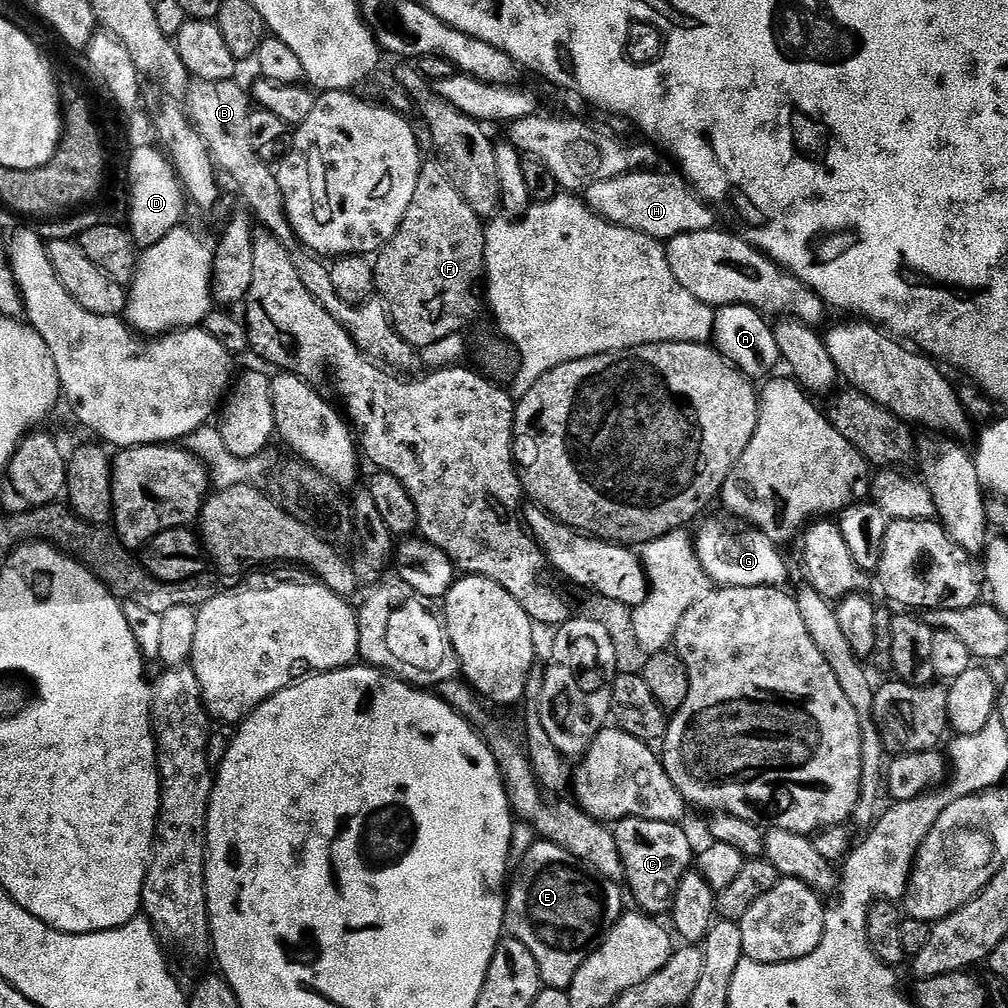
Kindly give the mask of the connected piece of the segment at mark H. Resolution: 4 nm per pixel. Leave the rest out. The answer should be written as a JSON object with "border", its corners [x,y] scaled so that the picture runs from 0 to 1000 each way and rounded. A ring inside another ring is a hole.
{"border":[[[651,170],[623,171],[620,175],[594,179],[578,188],[577,197],[584,208],[593,211],[598,218],[604,218],[613,224],[621,224],[621,228],[633,228],[633,232],[641,232],[656,240],[662,240],[671,234],[686,230],[704,230],[711,225],[710,214],[706,211],[709,209],[699,199],[695,198],[674,174],[671,174],[672,176],[662,175],[659,171]]]}

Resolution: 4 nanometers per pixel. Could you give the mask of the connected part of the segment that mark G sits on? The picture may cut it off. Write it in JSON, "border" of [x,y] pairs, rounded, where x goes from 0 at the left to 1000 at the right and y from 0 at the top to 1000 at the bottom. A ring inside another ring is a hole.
{"border":[[[729,515],[708,516],[688,528],[692,558],[701,574],[710,581],[723,583],[760,583],[777,580],[782,563],[759,531],[735,522]]]}

